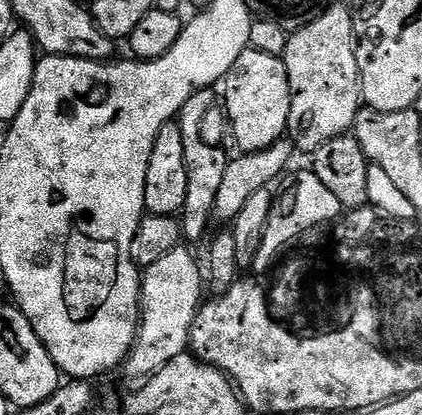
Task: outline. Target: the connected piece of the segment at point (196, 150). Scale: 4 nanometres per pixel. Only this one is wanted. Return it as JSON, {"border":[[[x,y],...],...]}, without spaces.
{"border":[[[203,89],[192,93],[188,101],[184,101],[182,110],[176,116],[176,122],[180,125],[180,137],[184,137],[184,165],[188,169],[188,197],[184,197],[180,222],[182,234],[187,240],[198,239],[214,219],[214,206],[216,205],[216,192],[220,189],[224,169],[228,169],[230,159],[225,155],[225,150],[216,145],[208,145],[204,137],[200,137],[200,121],[204,121],[204,113],[216,105],[215,92]]]}

